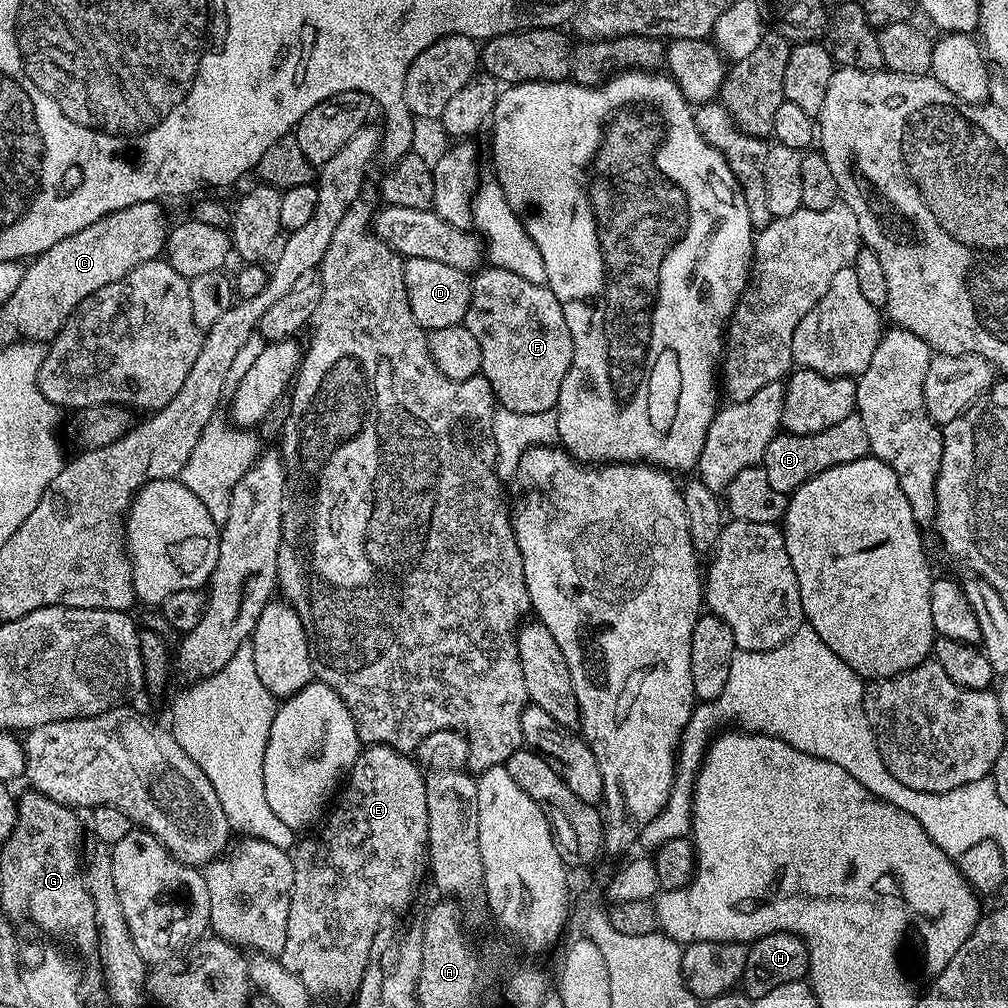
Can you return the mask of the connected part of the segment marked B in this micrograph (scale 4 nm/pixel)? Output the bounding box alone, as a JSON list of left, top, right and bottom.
[762,414,869,494]

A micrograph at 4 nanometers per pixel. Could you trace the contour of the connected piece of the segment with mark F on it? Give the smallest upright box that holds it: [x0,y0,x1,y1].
[462,267,574,414]

